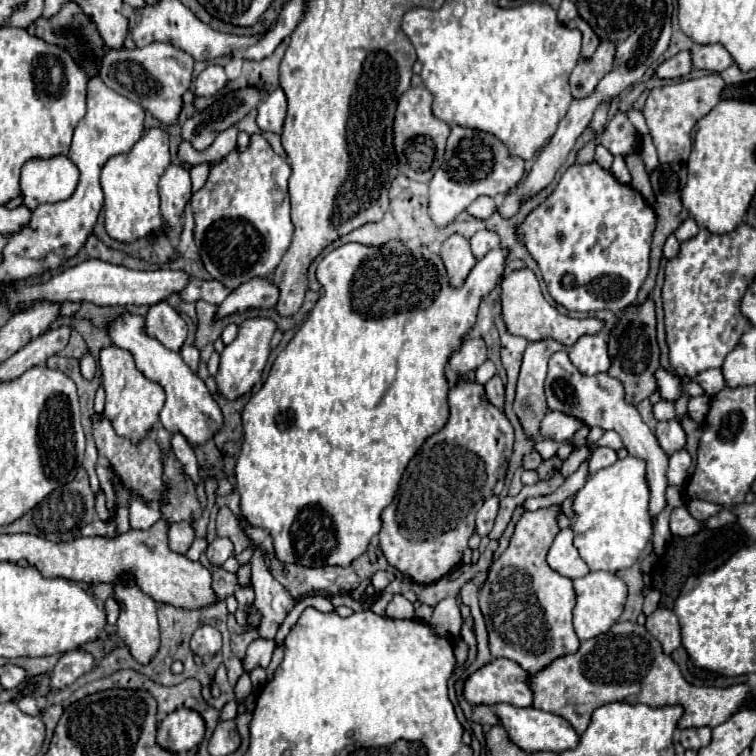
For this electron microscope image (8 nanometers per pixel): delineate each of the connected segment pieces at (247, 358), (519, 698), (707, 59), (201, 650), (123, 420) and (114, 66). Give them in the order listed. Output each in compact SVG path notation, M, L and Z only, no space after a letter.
M265 318L245 320L239 326L237 338L229 346L225 346L225 350L221 352L221 364L219 364L219 372L215 376L215 382L217 382L219 392L227 400L235 400L235 398L247 394L261 380L261 374L263 374L263 368L267 364L269 350L271 350L269 342L271 342L275 330L277 330L277 326L271 320L265 320Z
M495 658L465 680L463 696L471 706L507 702L525 708L533 702L533 694L525 682L527 676L519 664L507 658Z
M707 44L693 52L693 68L695 70L709 70L721 72L733 64L729 52L721 44Z
M201 626L191 638L191 650L199 656L215 656L221 650L221 634L213 626Z
M115 344L101 350L99 366L103 372L103 388L105 388L105 416L111 420L115 432L133 442L145 438L149 430L159 422L159 410L165 402L163 386L145 378L143 372L135 366L133 354Z
M153 42L143 48L103 48L101 58L101 80L113 88L115 92L139 102L147 108L157 120L165 124L175 124L177 114L181 110L181 96L191 86L191 72L193 72L193 58L167 42Z

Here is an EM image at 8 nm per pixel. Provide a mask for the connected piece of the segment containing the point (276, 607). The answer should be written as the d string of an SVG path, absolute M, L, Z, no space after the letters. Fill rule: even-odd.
M255 550L255 554L251 556L251 564L253 564L251 582L255 590L255 608L259 610L259 620L261 620L257 632L261 638L275 638L275 632L279 630L289 608L293 608L297 602L269 574L259 550Z

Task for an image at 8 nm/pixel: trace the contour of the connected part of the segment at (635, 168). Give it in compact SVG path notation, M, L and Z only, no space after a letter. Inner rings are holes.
M631 152L631 154L625 156L625 164L627 164L629 172L631 172L631 186L633 186L635 190L639 190L649 204L653 204L655 198L653 198L653 192L651 192L649 174L647 174L647 168L645 168L641 156L639 156L637 152Z

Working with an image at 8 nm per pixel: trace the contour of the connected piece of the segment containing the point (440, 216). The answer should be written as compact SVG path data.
M451 126L443 166L429 182L429 214L435 224L445 226L455 220L477 196L507 194L525 174L525 160L511 156L507 146L489 132L465 126Z

